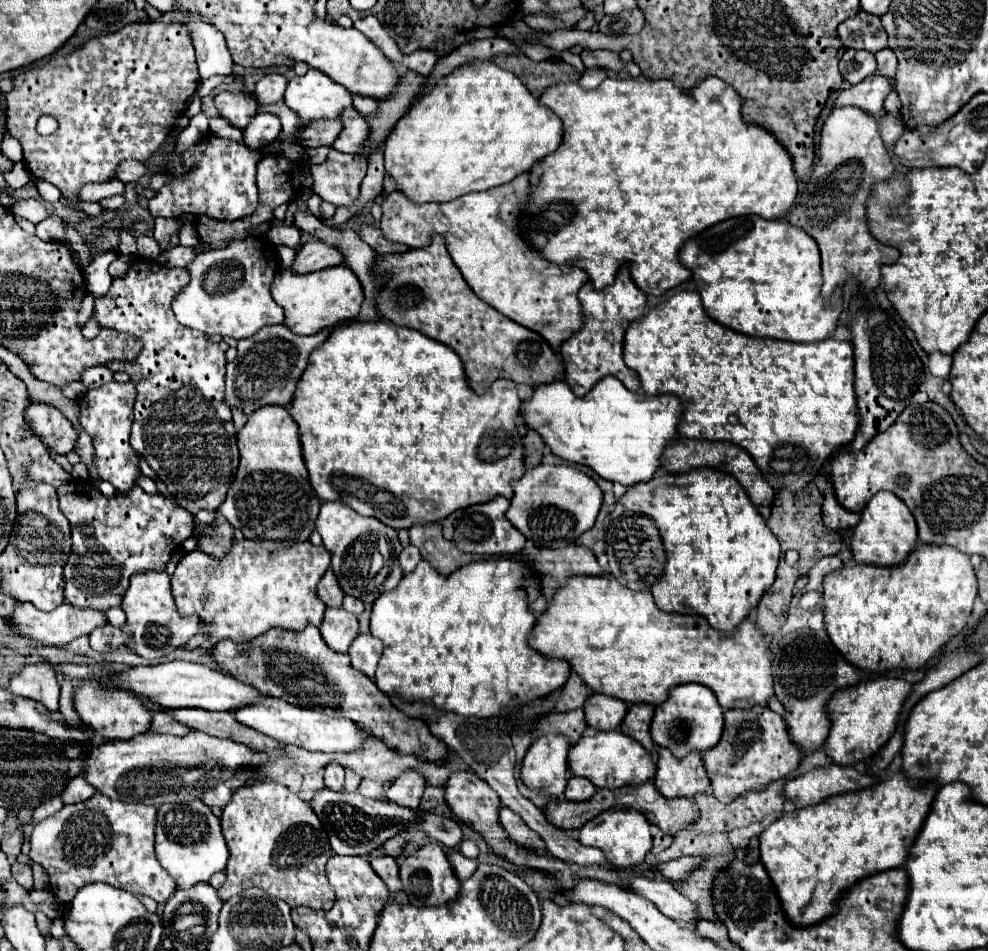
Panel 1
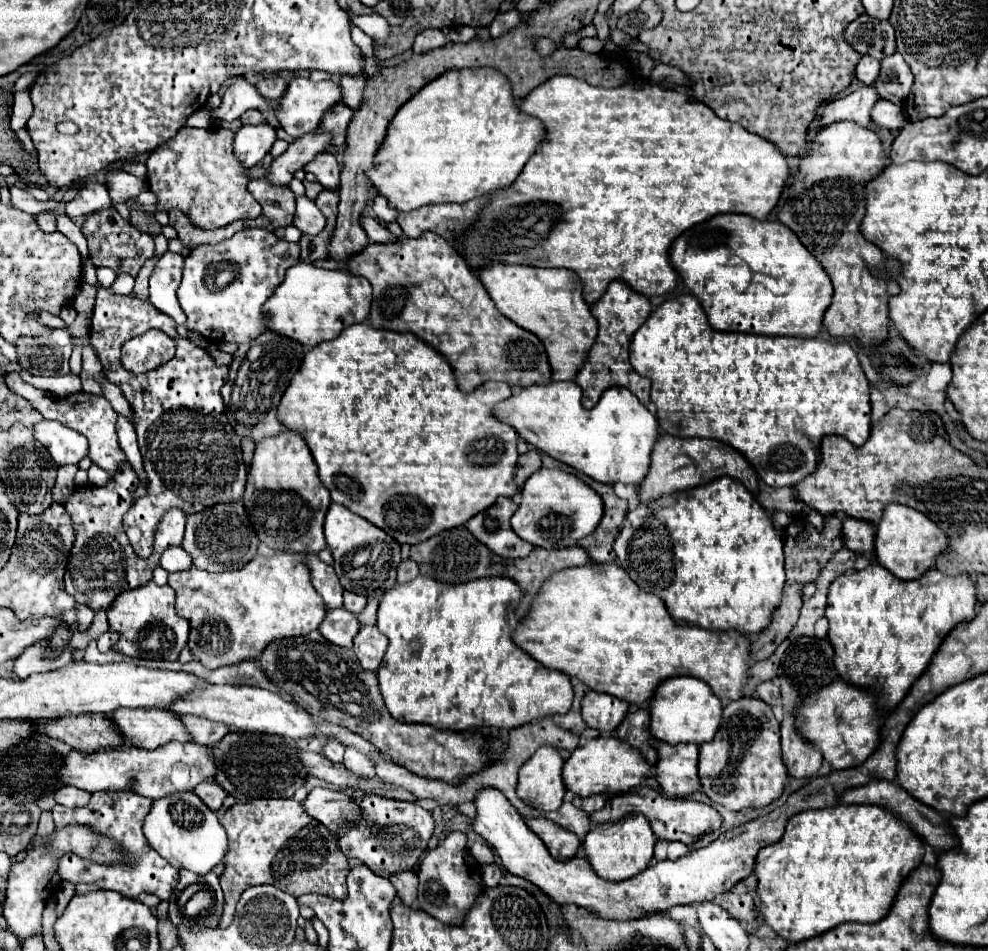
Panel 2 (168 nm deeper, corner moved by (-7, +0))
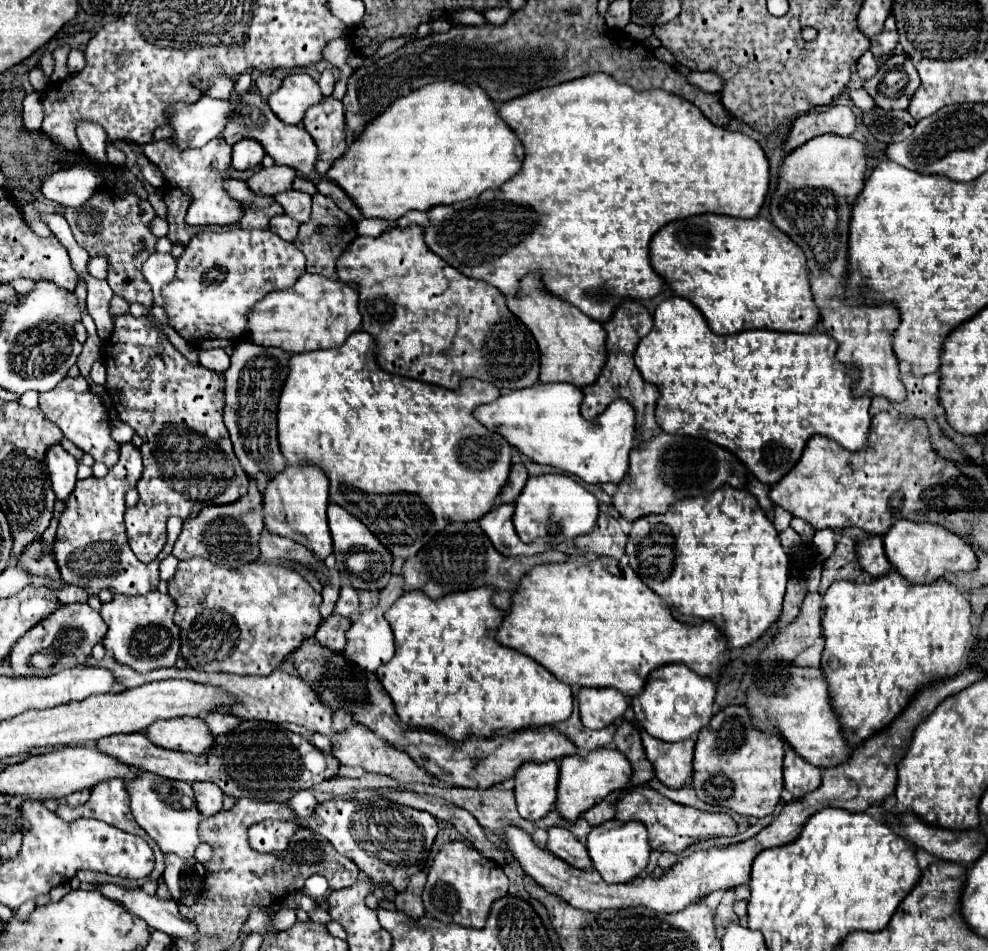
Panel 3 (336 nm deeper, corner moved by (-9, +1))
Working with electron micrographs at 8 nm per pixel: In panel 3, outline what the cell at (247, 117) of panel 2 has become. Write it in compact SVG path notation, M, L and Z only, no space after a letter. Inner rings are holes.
M248 92L238 98L234 112L230 116L230 122L222 136L228 144L236 144L242 138L254 138L264 146L266 154L270 154L276 160L276 164L294 166L304 176L314 172L314 164L318 160L318 148L316 148L312 136L302 126L290 126L290 124L280 122L280 118L268 108L266 100L254 92Z

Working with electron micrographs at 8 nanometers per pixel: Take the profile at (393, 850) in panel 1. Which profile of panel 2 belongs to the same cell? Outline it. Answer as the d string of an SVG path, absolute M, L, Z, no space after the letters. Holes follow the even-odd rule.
M362 797L356 801L362 815L356 825L338 831L338 847L346 857L358 859L368 865L376 875L390 877L398 871L408 871L418 865L428 839L434 833L432 813L422 809L418 803L408 801L386 801L382 797Z

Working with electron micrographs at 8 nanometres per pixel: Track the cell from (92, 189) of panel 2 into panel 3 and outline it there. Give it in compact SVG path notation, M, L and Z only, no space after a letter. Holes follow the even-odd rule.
M74 164L72 168L46 176L42 180L42 194L62 206L80 208L80 204L86 204L92 198L92 192L102 188L102 184L102 178L90 164Z

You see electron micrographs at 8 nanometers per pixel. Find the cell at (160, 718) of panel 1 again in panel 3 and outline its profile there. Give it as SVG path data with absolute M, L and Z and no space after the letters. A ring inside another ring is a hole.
M210 712L204 722L208 724L208 730L212 732L212 736L220 736L224 732L230 732L232 728L236 728L240 724L240 718L232 716L232 714L220 714L220 712Z

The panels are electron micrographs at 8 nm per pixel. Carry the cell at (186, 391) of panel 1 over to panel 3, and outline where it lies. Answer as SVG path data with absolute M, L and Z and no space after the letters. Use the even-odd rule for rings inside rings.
M132 314L114 316L114 332L104 344L102 362L106 364L106 390L118 410L118 416L134 428L144 440L140 446L144 472L138 482L140 500L134 508L126 508L124 522L132 552L140 562L152 562L166 544L166 520L170 516L190 518L204 506L230 504L244 496L248 488L248 476L240 468L228 430L222 420L224 408L224 376L208 370L200 364L188 362L186 356L176 352L168 336L150 322L148 316L134 318Z

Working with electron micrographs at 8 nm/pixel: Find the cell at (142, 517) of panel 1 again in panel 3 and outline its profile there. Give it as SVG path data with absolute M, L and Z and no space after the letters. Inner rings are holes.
M134 444L120 446L120 460L104 478L86 478L78 480L72 496L66 500L66 510L60 518L56 534L56 562L62 574L62 580L84 588L90 596L98 596L100 590L112 590L116 594L148 594L158 586L158 564L172 552L172 546L182 530L182 520L172 516L168 520L168 540L160 558L150 564L140 562L128 546L124 530L124 496L128 488L134 488L142 476L142 456Z

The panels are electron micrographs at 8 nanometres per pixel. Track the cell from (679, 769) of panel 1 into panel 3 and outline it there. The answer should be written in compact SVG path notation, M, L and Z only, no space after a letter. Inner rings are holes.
M640 728L640 734L642 734L642 742L644 742L644 750L646 750L646 756L648 760L652 762L654 766L654 772L658 776L658 780L662 784L666 784L668 788L682 788L686 784L690 784L692 780L692 756L694 756L694 740L688 738L684 742L674 742L674 744L668 744L668 742L662 742L662 740L656 740L654 736L650 736L648 732L642 732Z

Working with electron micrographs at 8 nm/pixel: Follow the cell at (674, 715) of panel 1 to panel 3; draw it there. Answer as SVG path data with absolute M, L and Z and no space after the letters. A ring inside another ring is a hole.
M666 664L650 672L642 694L632 698L632 708L636 720L648 734L664 742L680 742L694 738L710 724L714 716L714 696L716 686L712 680L698 676L684 664Z

